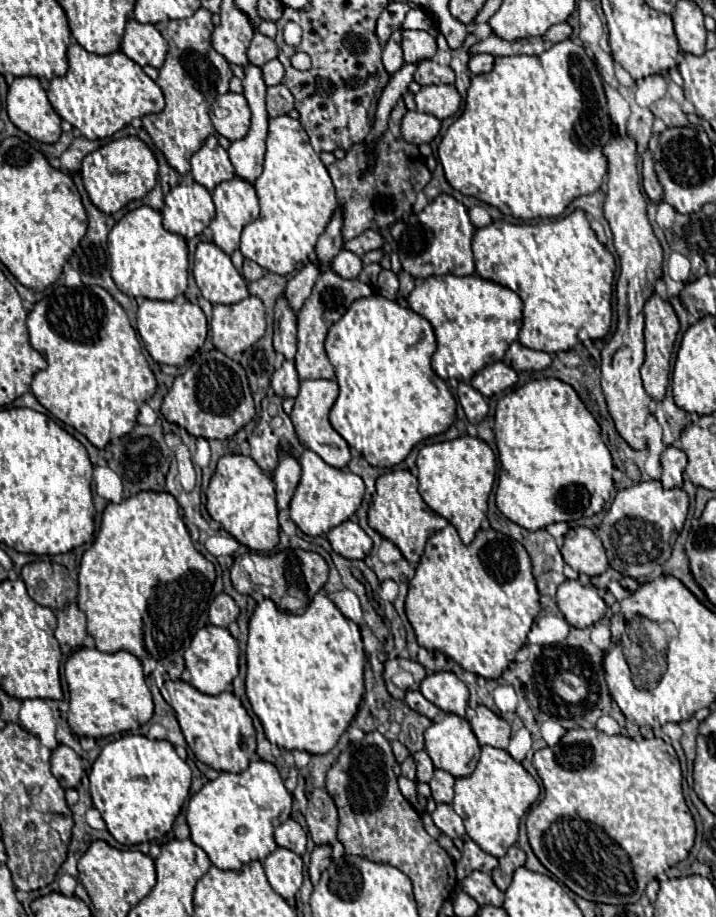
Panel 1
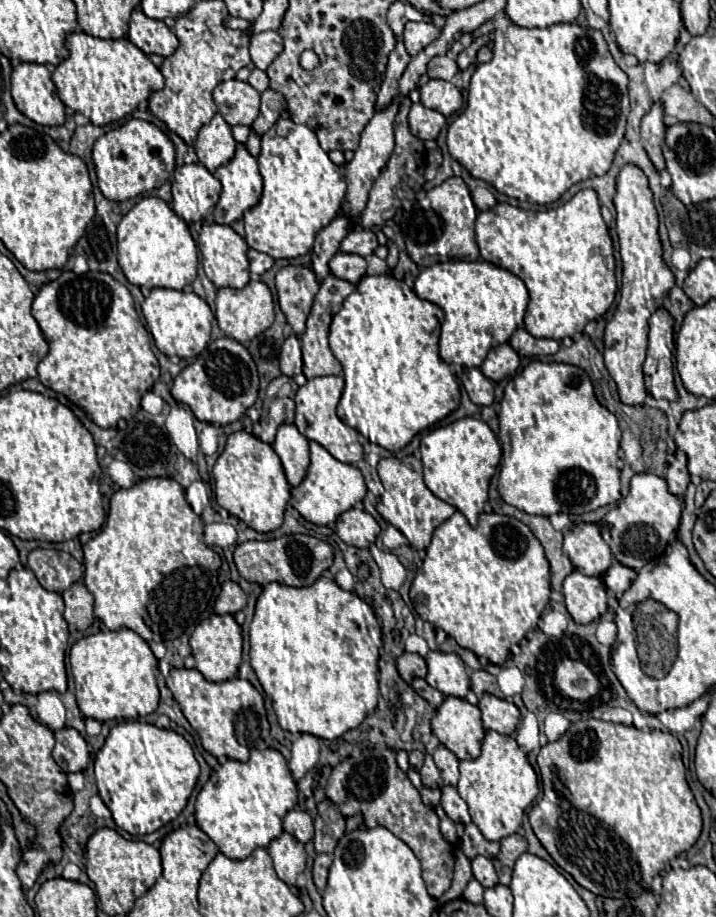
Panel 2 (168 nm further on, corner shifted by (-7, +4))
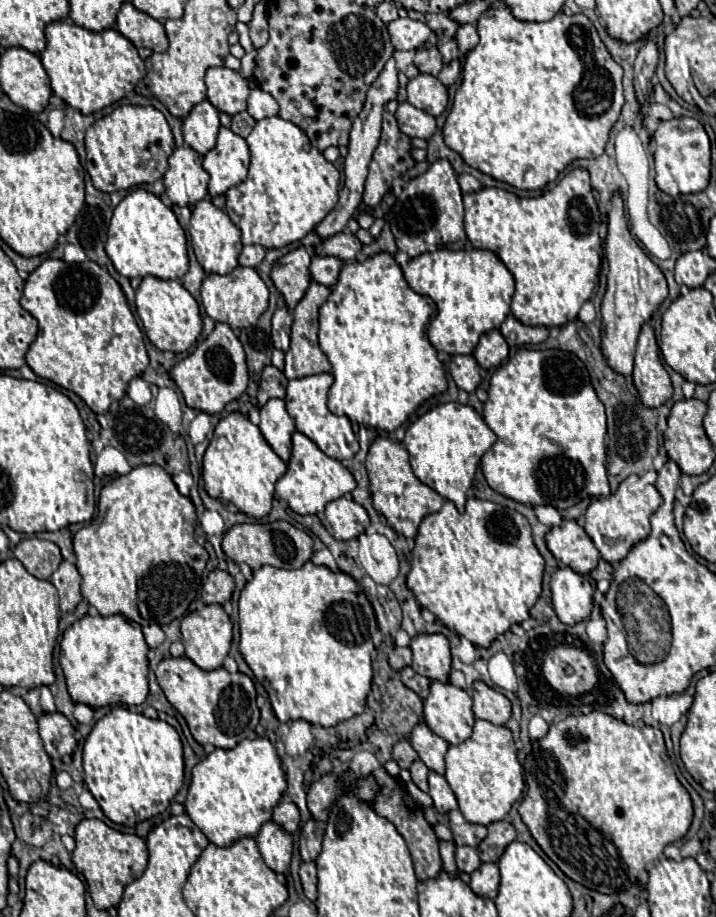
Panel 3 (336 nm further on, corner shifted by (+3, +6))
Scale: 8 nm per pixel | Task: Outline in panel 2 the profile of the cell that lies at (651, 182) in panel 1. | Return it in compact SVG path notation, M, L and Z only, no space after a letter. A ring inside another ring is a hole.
M656 102L652 106L652 110L644 116L644 122L642 122L642 144L644 144L644 150L648 152L648 158L652 162L652 166L662 172L666 166L664 166L664 156L662 156L662 142L664 142L664 122L662 122L662 106Z

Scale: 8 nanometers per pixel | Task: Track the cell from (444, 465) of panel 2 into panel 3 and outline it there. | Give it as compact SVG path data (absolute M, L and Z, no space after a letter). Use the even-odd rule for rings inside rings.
M444 402L416 418L406 428L404 446L410 454L410 466L416 478L436 490L442 498L454 502L462 512L466 492L472 486L472 476L480 464L480 458L486 450L490 450L494 440L494 432L472 406L460 402Z

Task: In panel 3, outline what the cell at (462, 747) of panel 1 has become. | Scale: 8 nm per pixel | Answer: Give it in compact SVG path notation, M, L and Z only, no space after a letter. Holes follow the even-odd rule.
M436 680L424 700L424 720L448 744L464 742L474 726L472 696L450 682Z

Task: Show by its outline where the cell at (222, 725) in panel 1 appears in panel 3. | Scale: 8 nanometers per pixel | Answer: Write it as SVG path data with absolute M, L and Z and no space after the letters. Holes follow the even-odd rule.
M164 658L156 668L156 678L160 688L164 690L168 702L184 716L188 728L196 742L212 744L216 748L234 748L244 738L254 736L254 728L258 724L260 712L256 706L256 690L254 682L242 674L232 674L226 668L202 670L190 658Z

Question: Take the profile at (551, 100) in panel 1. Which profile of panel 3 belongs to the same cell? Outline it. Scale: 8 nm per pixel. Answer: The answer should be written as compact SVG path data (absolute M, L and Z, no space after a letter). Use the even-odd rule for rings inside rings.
M498 6L498 8L488 8L478 18L476 28L478 28L478 34L480 34L480 42L466 56L464 78L462 78L462 84L460 84L456 96L454 96L450 114L448 114L446 124L444 124L444 142L452 150L456 150L464 158L464 162L470 164L472 168L478 168L480 172L484 172L484 174L488 174L496 180L508 182L508 184L516 186L518 190L540 190L548 182L556 180L556 176L572 160L576 160L576 158L598 158L604 152L604 146L606 146L608 136L610 136L610 128L616 124L616 120L620 116L624 96L622 96L622 68L614 62L614 58L606 50L606 46L600 40L592 20L588 20L584 14L566 16L564 12L558 12L548 22L522 22L522 20L516 20L512 16L512 10L508 6Z

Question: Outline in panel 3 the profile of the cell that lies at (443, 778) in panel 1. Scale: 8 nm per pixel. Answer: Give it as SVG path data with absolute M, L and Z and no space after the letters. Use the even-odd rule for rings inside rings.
M418 722L410 734L410 742L418 752L420 760L434 772L444 774L444 754L448 750L448 742L434 734L426 722Z

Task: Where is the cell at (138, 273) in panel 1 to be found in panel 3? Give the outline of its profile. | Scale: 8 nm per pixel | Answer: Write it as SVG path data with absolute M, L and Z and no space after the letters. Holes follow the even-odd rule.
M132 190L116 208L114 216L108 226L108 240L106 240L106 254L112 260L118 274L126 278L144 278L148 274L162 278L162 280L178 280L188 272L188 250L186 250L186 232L176 220L176 214L164 206L164 202L148 190Z

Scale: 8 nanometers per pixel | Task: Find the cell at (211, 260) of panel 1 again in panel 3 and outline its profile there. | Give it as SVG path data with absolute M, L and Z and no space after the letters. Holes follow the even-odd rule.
M210 198L200 200L192 208L190 240L192 240L192 246L194 246L194 254L196 254L196 258L202 264L206 274L226 274L226 272L232 272L238 266L238 256L242 252L240 228L228 218L228 214L224 210L216 208L210 202Z

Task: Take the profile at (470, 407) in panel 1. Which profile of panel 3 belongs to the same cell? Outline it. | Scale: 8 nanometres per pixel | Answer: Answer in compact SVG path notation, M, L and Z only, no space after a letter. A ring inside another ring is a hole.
M472 354L452 356L450 374L458 384L458 388L464 388L466 392L474 392L476 386L480 384L480 366Z

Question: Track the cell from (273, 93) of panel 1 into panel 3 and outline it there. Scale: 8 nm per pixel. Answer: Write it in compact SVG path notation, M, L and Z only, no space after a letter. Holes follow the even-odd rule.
M238 112L238 114L232 116L232 126L230 126L230 130L232 130L234 134L246 138L246 136L252 132L254 124L256 124L256 120L254 120L248 112Z

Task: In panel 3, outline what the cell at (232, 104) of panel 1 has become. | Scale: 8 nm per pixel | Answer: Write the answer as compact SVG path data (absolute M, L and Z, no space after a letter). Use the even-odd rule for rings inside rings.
M214 66L206 72L206 86L208 86L208 100L220 110L230 116L246 110L246 98L250 94L248 82L236 72L226 66Z

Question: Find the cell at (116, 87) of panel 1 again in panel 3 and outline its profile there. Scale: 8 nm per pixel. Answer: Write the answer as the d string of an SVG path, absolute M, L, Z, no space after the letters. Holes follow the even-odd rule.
M70 20L50 22L46 26L46 50L40 58L54 94L86 114L94 114L96 110L118 102L126 96L126 92L134 90L138 80L146 74L144 62L134 44L118 30L108 28L102 32L92 32Z

